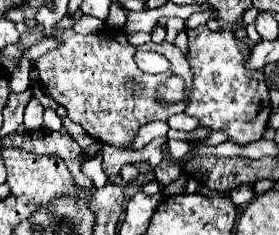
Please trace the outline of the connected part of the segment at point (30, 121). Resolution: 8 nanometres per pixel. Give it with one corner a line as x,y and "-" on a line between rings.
31,98
25,106
25,130
39,130
43,126
43,106
37,98

